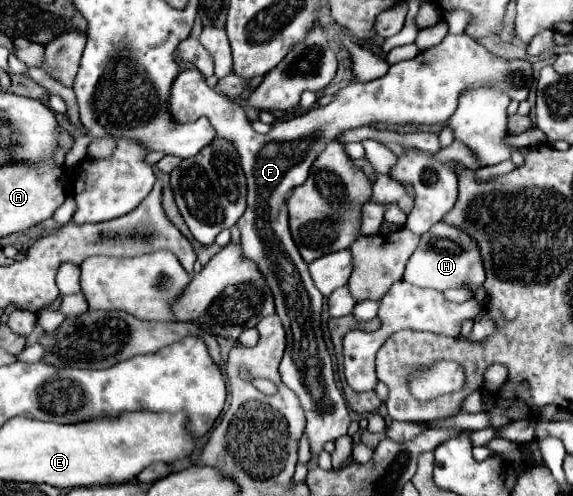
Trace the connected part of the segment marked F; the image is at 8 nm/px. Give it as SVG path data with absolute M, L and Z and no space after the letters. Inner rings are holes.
M447 34L443 38L441 44L437 44L435 48L427 50L427 52L419 52L415 58L411 60L403 60L397 62L389 68L389 72L381 78L375 78L371 82L351 82L349 86L341 88L335 92L335 98L327 104L327 106L317 106L311 108L309 112L301 114L301 116L293 116L289 120L279 120L271 126L271 130L267 134L257 134L243 108L231 100L225 98L223 94L217 94L215 90L211 90L205 82L205 78L195 70L183 70L169 92L169 100L167 100L167 110L171 114L171 118L177 124L187 124L187 122L195 122L199 116L207 116L209 122L213 124L213 128L217 130L217 134L225 140L229 140L239 158L241 158L241 168L245 172L247 178L247 210L239 220L239 228L241 228L241 244L243 244L243 252L245 256L249 256L259 268L261 272L265 272L265 278L269 280L269 288L273 290L275 296L275 308L277 308L277 316L281 318L285 332L287 332L287 348L285 348L285 356L281 360L279 372L281 372L281 380L299 396L301 406L305 410L305 418L307 418L307 426L305 426L305 434L309 438L309 446L313 456L317 458L319 452L323 450L323 444L329 440L337 440L339 436L347 434L349 428L349 412L345 406L345 400L335 384L333 378L333 364L331 364L331 354L327 350L325 338L323 338L323 330L321 330L321 310L323 310L323 294L315 288L313 278L307 270L307 262L301 258L291 232L289 232L289 212L287 212L287 198L289 192L303 184L309 176L309 170L315 162L315 158L325 150L325 146L333 140L337 140L339 134L343 134L345 130L353 130L353 128L361 128L361 126L369 126L369 124L387 124L387 126L431 126L431 124L441 124L445 122L457 108L459 96L465 90L471 88L481 88L481 86L495 86L499 88L503 94L507 94L511 100L523 102L529 96L533 84L533 70L531 70L531 62L527 60L505 60L499 58L495 54L491 54L487 48L483 48L479 42L475 42L473 38L461 34L461 36L451 36Z

